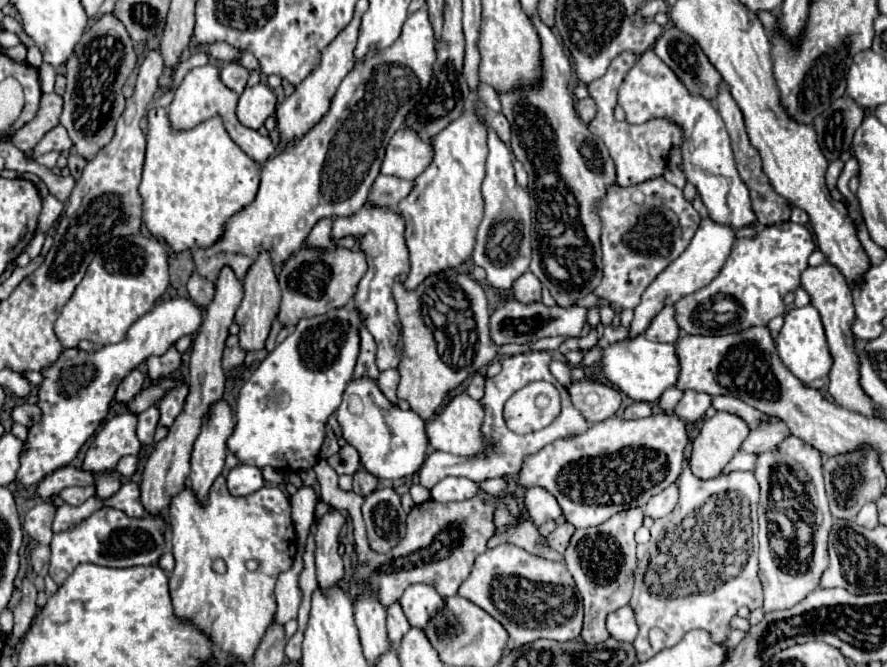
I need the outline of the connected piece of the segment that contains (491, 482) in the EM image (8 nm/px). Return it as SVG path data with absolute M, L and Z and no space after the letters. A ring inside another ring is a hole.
M489 478L489 480L481 482L479 486L481 486L485 492L489 492L489 494L501 494L501 492L505 492L505 488L507 488L507 480L505 480L505 478Z

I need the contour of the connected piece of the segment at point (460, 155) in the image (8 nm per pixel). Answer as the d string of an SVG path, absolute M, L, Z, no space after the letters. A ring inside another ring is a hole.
M473 108L465 110L431 140L431 146L431 164L415 178L409 196L399 202L399 212L407 224L405 240L411 268L405 276L405 288L409 290L417 288L427 276L465 262L473 252L477 226L483 220L481 182L487 160L487 126Z

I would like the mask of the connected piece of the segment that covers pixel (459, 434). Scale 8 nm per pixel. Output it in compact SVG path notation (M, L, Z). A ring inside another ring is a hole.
M467 392L453 396L437 416L433 416L431 420L425 420L425 428L427 428L431 446L435 450L459 454L459 456L475 456L477 452L487 450L485 438L481 436L481 424L483 424L483 408Z

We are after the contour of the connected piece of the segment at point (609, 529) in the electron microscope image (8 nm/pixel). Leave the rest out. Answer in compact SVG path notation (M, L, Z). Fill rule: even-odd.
M629 508L611 516L607 522L599 526L577 530L571 536L571 542L563 558L567 570L575 578L577 588L583 596L585 620L581 638L587 644L599 644L609 638L609 632L605 628L607 614L619 610L631 598L633 572L635 572L635 532L641 524L643 524L643 508Z

